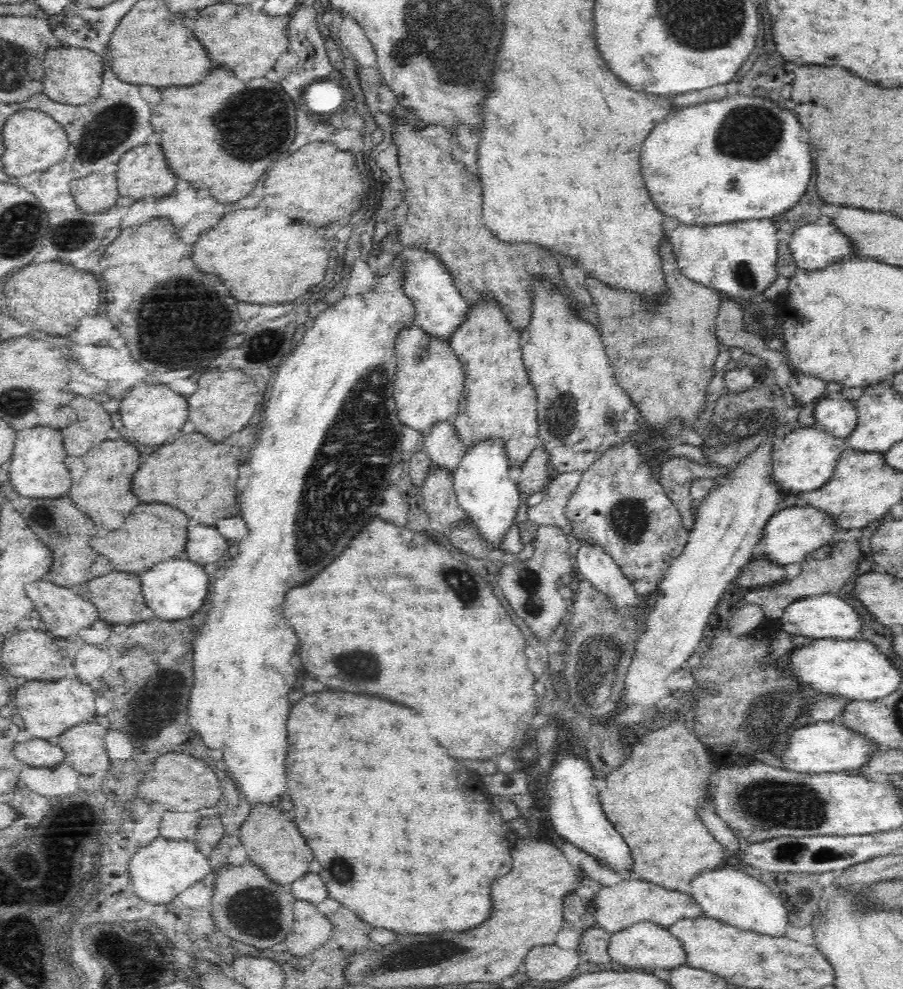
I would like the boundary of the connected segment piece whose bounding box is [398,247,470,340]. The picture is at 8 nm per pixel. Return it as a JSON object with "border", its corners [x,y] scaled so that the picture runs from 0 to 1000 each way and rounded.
{"border":[[[452,250],[441,256],[453,263],[452,279],[449,281],[449,296],[454,303],[457,303],[460,309],[460,328],[476,339],[476,342],[498,344],[502,336],[505,336],[512,326],[516,324],[520,312],[519,307],[504,289],[494,270],[489,269],[489,264],[481,260],[476,254]]]}

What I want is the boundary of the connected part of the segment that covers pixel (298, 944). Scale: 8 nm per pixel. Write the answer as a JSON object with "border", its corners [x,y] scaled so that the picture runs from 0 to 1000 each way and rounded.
{"border":[[[328,910],[324,937],[315,950],[318,963],[330,968],[343,966],[364,950],[368,940],[369,936],[360,922],[352,921],[346,912]]]}

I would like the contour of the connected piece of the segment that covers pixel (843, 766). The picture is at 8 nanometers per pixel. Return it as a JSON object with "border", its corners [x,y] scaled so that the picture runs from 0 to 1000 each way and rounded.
{"border":[[[908,729],[890,736],[884,736],[873,750],[875,752],[867,758],[865,764],[867,777],[901,783],[930,781],[930,779],[952,779],[953,775],[965,767],[967,760],[977,757],[967,746],[937,732],[922,729]]]}

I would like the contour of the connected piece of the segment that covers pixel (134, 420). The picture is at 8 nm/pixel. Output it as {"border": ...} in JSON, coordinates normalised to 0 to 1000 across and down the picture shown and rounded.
{"border":[[[158,386],[145,391],[142,397],[143,399],[134,404],[130,414],[132,423],[141,436],[144,435],[146,443],[151,443],[162,451],[184,449],[186,443],[199,437],[208,425],[208,404],[184,391],[182,387]]]}

